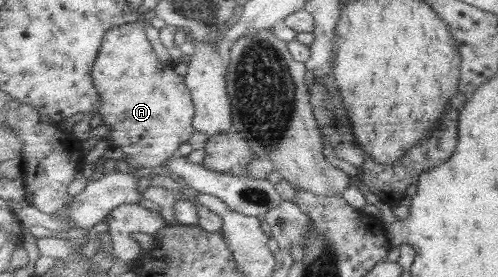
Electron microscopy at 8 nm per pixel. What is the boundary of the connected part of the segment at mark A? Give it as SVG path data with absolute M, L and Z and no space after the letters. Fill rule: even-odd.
M143 22L127 23L109 29L104 36L100 57L96 61L94 79L102 99L102 107L98 113L102 118L102 124L109 127L110 140L121 153L124 153L125 162L134 168L143 167L141 173L160 170L160 167L180 149L180 145L188 142L195 132L195 103L185 77L180 77L172 65L160 62Z

